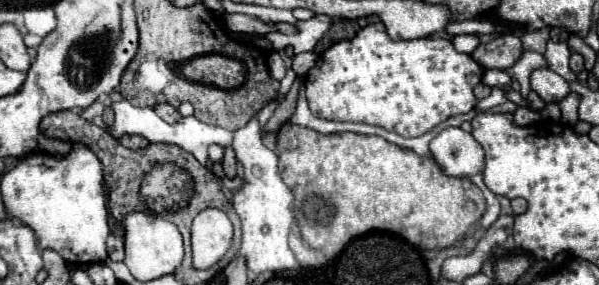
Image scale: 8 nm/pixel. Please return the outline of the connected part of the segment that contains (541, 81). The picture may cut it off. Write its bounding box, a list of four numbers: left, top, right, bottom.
[531,69,569,103]

